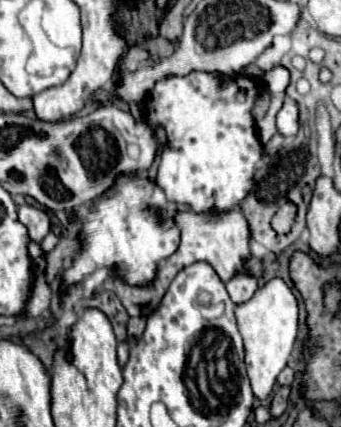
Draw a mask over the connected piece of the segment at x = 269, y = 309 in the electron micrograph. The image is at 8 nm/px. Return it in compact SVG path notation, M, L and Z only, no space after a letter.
M281 278L269 280L257 288L251 300L235 306L237 326L245 342L245 364L251 380L253 394L263 400L271 394L277 384L279 372L287 366L295 338L297 338L297 300L289 286Z

